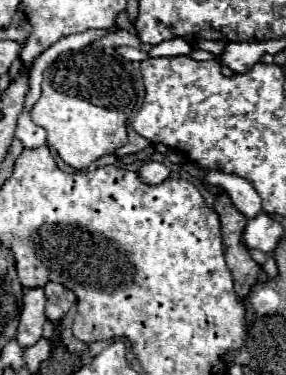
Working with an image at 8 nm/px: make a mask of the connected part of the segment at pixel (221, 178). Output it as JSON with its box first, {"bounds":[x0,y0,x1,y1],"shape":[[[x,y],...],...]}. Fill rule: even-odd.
{"bounds":[204,170,262,218],"shape":[[[204,170],[206,182],[212,186],[220,186],[228,192],[232,204],[246,216],[254,218],[258,212],[262,212],[262,198],[252,188],[252,184],[236,174],[226,174],[222,170]]]}

